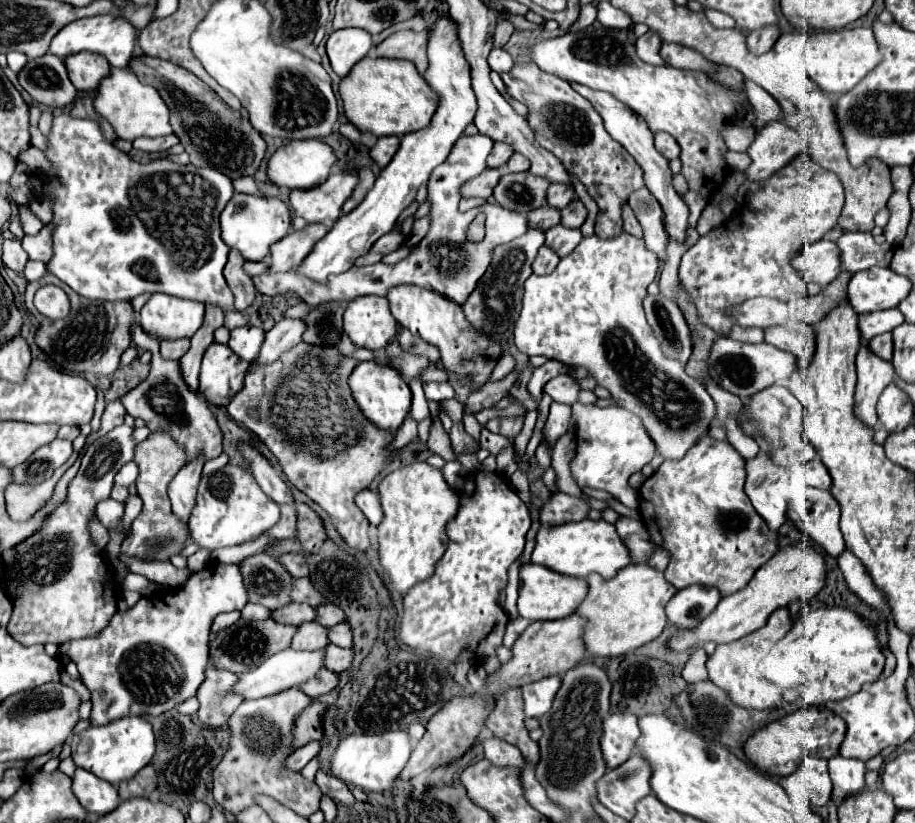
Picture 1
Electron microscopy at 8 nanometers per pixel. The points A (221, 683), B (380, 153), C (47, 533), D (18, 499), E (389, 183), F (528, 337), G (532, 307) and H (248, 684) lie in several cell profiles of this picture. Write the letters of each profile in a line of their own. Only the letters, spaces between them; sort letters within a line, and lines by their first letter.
A
B
C
D
E
F G
H

